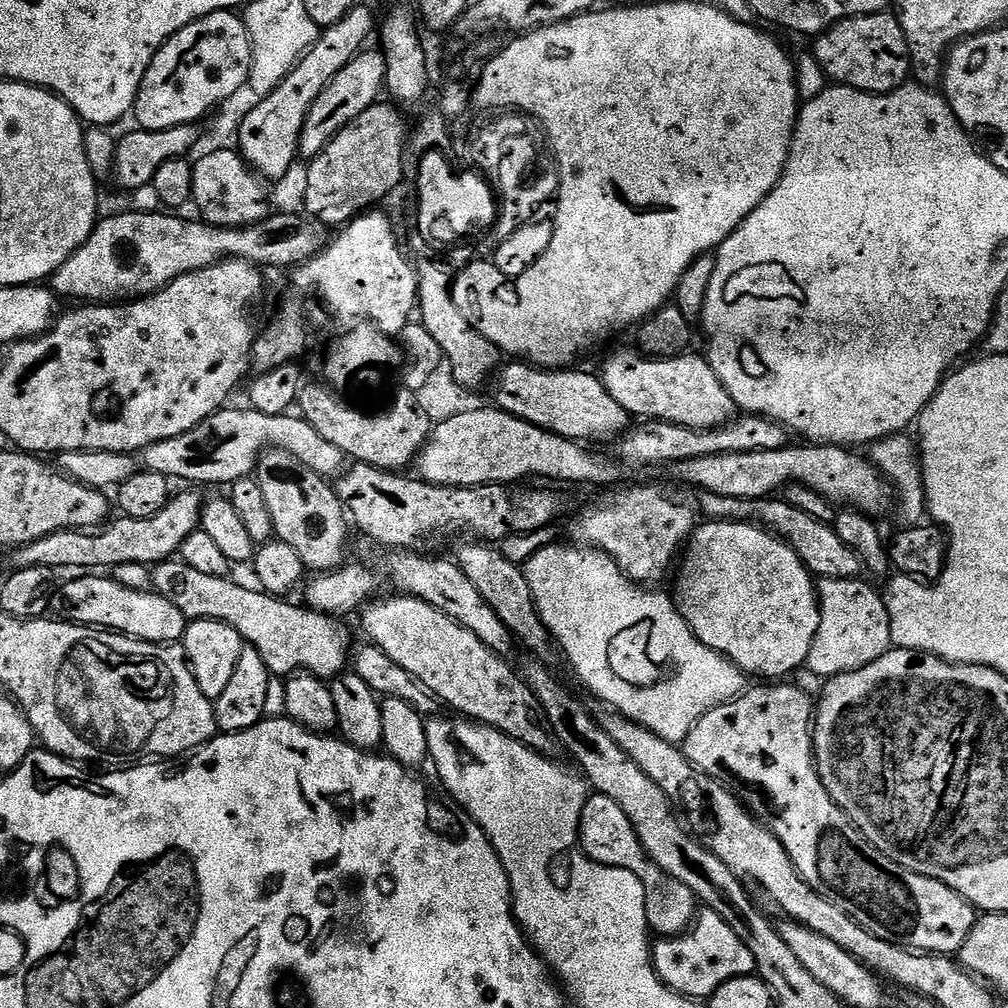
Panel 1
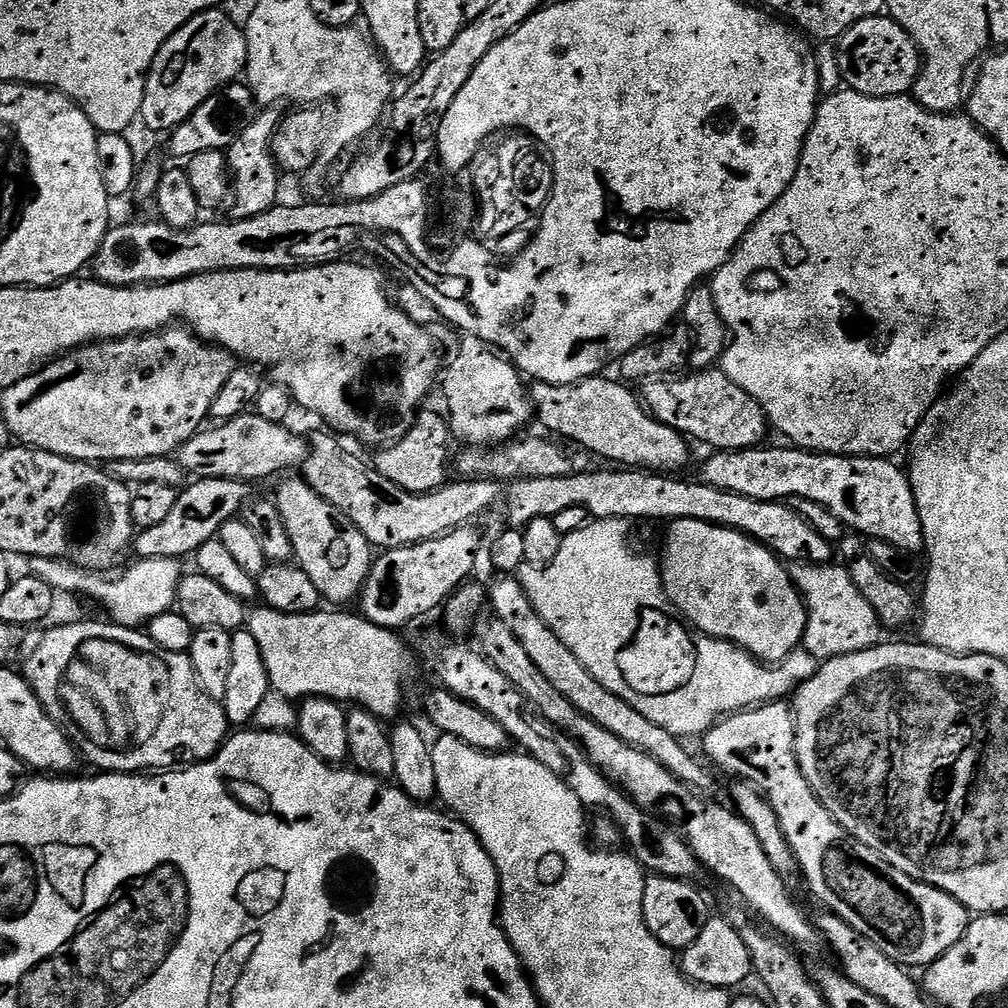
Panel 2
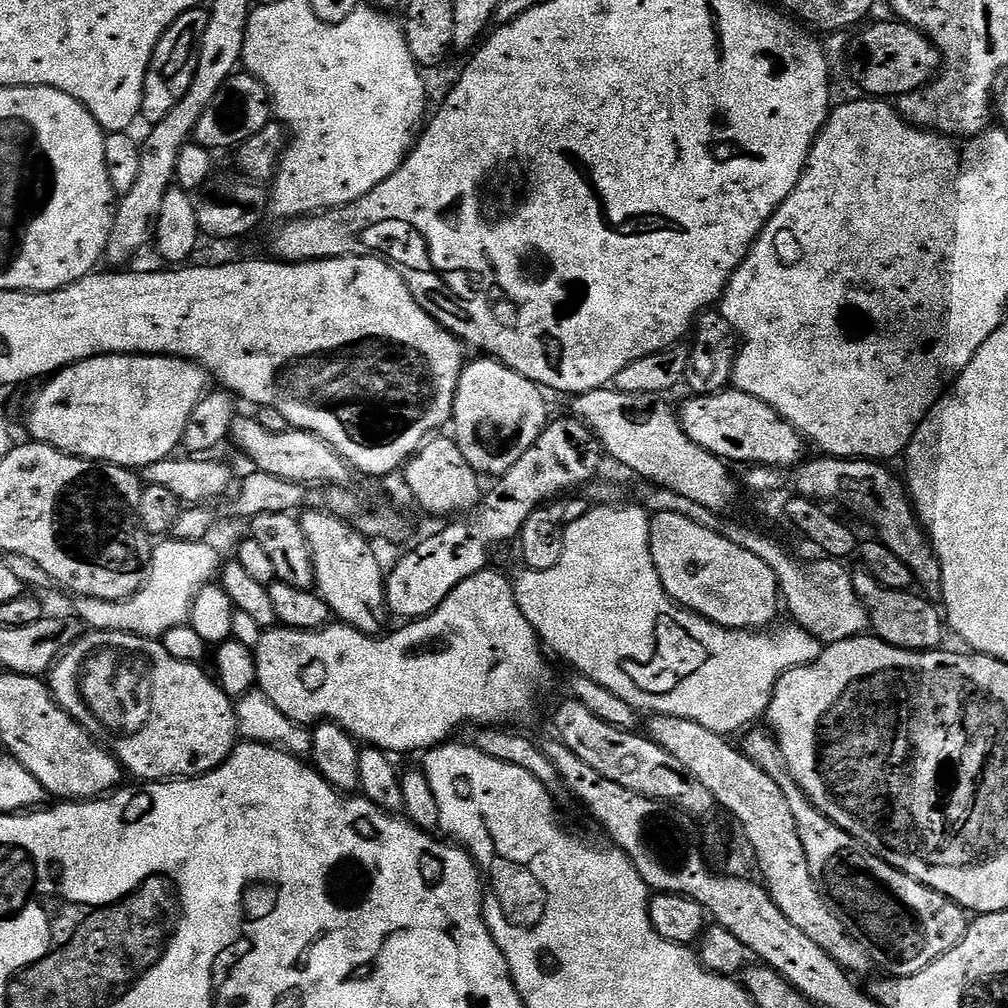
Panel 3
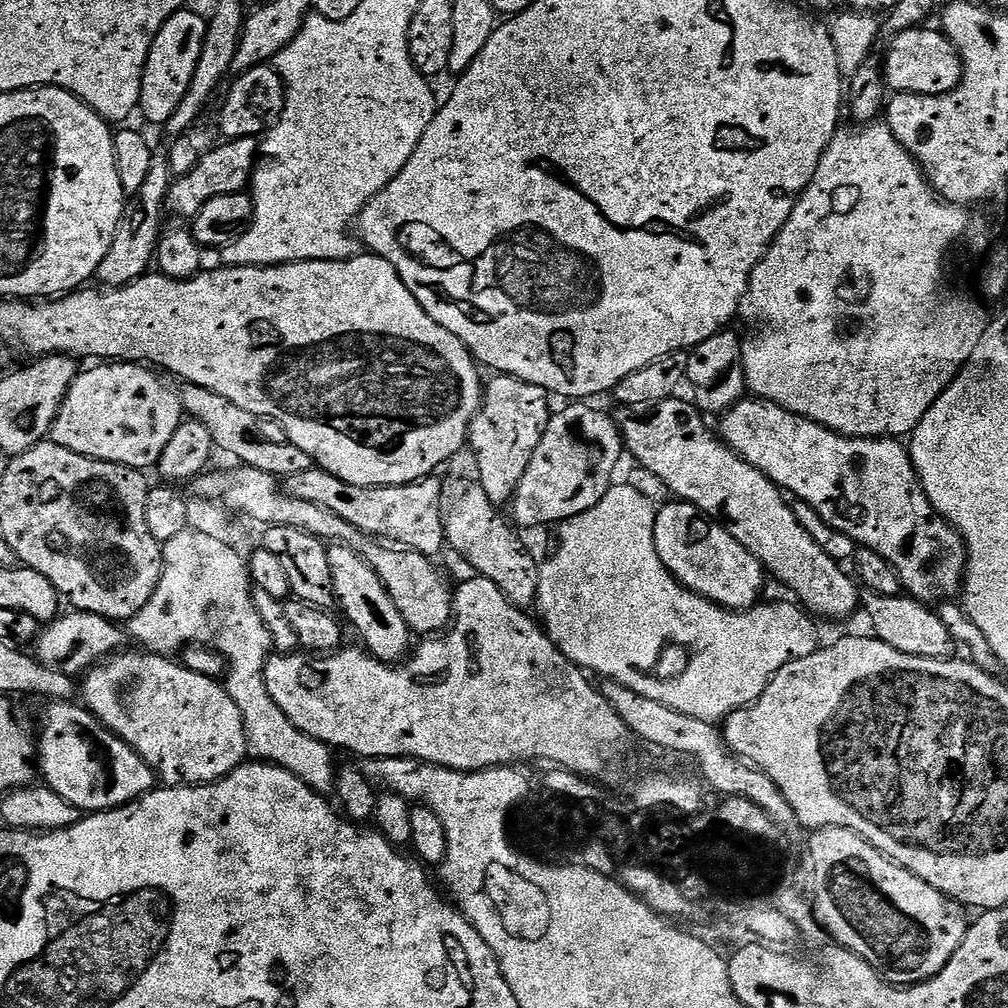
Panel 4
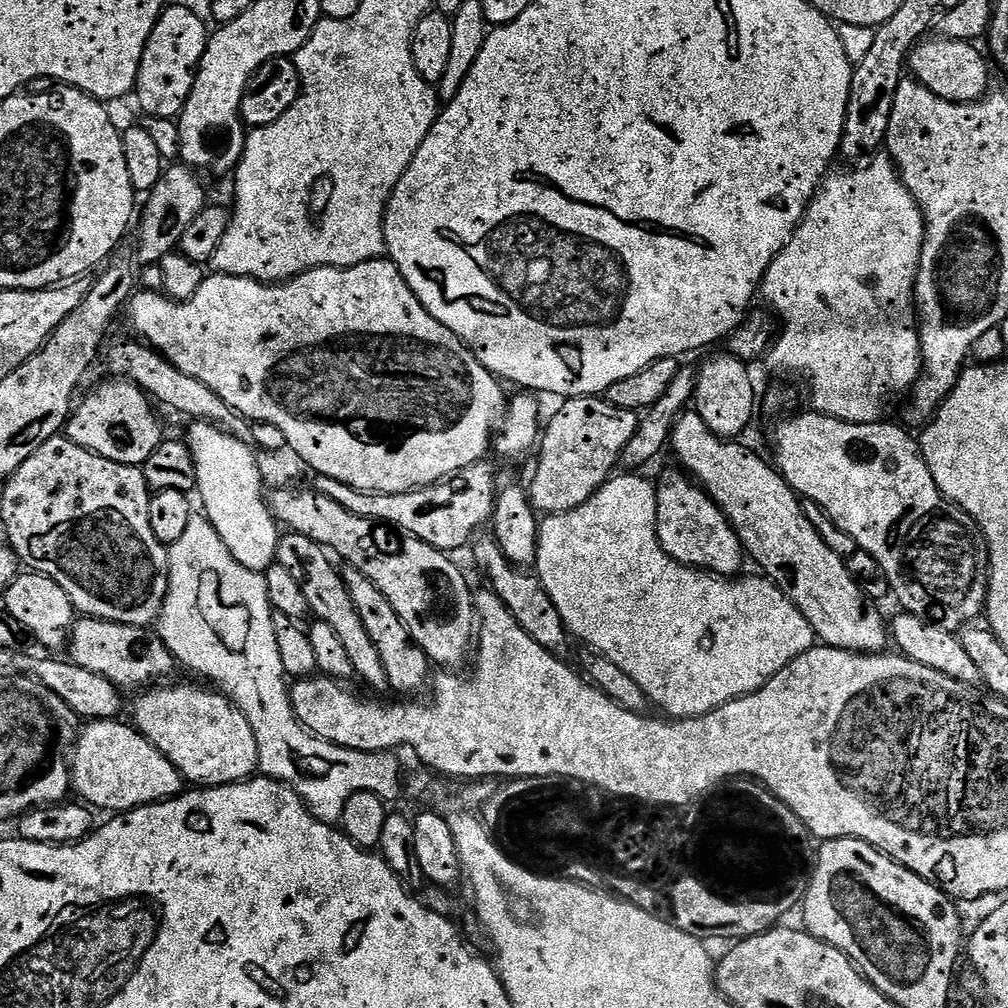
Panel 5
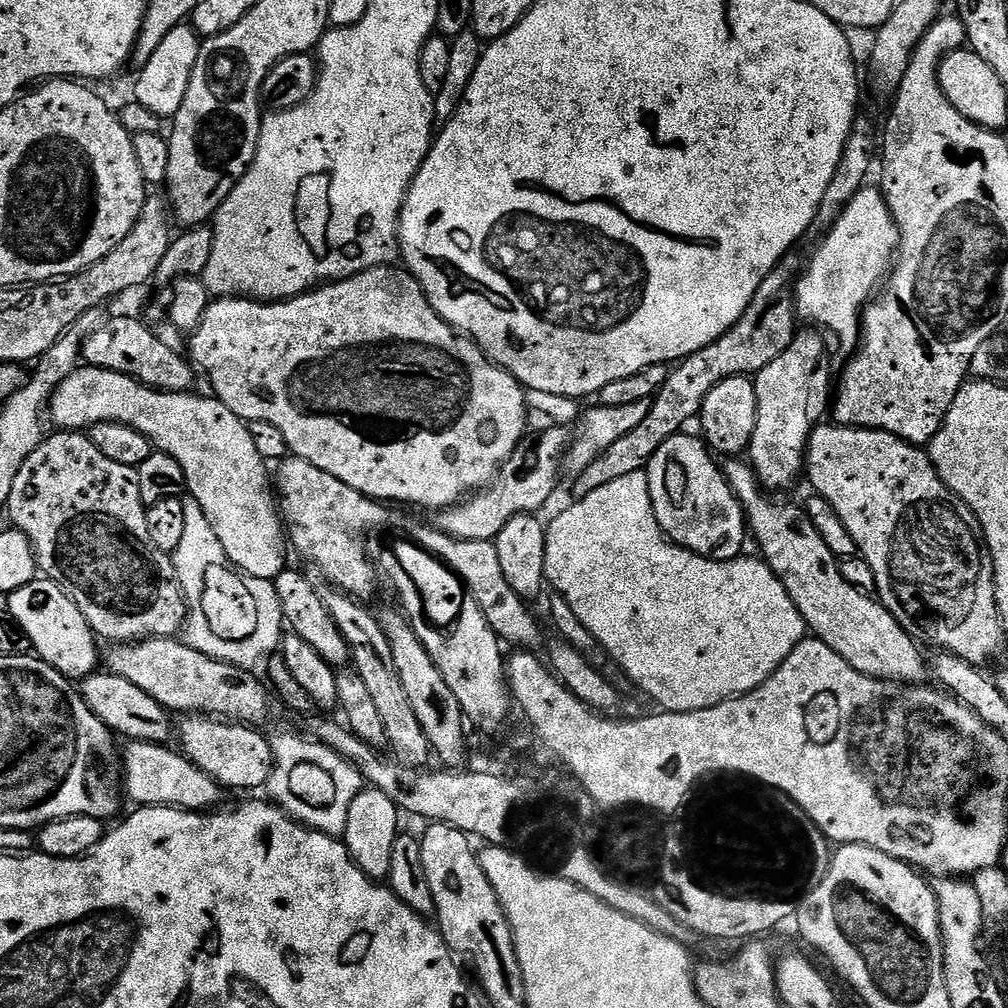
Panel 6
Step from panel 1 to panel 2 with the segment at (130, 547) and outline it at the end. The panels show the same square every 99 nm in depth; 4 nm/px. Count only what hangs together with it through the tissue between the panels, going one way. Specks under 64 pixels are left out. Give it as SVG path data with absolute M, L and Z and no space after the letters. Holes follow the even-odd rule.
M196 478L191 483L177 495L174 507L163 522L158 522L158 526L141 528L137 531L134 537L134 552L137 552L135 555L139 559L180 560L185 558L184 556L191 557L206 541L217 539L220 527L237 519L253 499L252 492L248 489L251 487L242 480Z

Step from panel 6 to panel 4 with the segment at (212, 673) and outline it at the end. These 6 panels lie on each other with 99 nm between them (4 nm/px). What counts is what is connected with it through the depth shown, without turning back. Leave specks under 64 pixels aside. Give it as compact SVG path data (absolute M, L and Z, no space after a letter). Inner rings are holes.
M75 610L66 612L57 615L56 619L41 631L35 641L34 655L41 664L58 668L61 672L69 674L77 674L76 672L84 674L89 668L96 667L101 660L108 659L109 656L125 647L126 632L117 621L89 612Z

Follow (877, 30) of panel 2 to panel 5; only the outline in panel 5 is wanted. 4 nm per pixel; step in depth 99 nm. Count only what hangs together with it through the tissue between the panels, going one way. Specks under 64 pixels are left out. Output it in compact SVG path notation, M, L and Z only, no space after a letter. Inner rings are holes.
M925 38L908 54L907 71L911 79L918 80L938 98L946 98L955 104L969 104L981 100L989 91L988 64L975 43L967 40L946 40Z

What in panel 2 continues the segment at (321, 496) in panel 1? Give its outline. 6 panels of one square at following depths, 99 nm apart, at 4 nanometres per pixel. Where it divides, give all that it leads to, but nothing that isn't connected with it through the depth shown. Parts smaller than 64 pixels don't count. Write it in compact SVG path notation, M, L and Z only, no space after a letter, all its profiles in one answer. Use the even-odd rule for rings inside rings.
M284 480L274 495L276 509L286 522L290 534L295 563L302 571L310 574L310 582L318 586L321 597L332 606L348 606L357 599L364 589L374 559L374 545L364 537L362 530L342 514L326 498L322 498L303 480Z

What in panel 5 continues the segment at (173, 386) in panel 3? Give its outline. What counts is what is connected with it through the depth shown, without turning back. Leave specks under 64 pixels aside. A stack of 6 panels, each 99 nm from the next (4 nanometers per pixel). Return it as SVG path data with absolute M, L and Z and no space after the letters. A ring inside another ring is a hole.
M108 378L105 384L98 385L81 404L79 401L75 405L72 415L68 418L66 435L70 442L82 446L82 450L90 450L102 458L110 458L110 462L142 466L148 461L150 454L154 454L162 439L160 420L156 417L155 410L157 411L148 393L137 384L119 378Z

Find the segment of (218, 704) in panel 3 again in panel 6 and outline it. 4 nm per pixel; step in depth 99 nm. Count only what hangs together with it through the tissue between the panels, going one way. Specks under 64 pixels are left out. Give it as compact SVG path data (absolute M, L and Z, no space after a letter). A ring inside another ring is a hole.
M188 714L183 717L184 720L178 724L178 740L180 736L179 747L183 755L192 761L194 766L198 766L210 778L214 778L216 783L225 789L231 788L260 788L263 789L268 783L272 773L272 745L269 737L263 736L263 731L247 724L237 724L235 722L225 722L219 718L209 718L199 714Z

